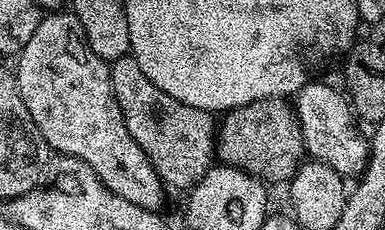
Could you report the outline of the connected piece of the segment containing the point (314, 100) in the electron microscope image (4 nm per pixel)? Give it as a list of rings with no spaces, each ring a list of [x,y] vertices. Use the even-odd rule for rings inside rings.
[[[313,79],[294,94],[293,108],[301,127],[306,156],[312,161],[333,167],[333,171],[337,171],[344,179],[355,179],[367,167],[369,141],[365,133],[363,137],[362,131],[355,126],[357,117],[350,101],[338,91],[326,85],[323,79]]]

